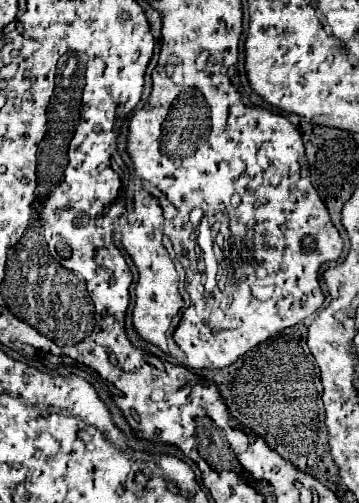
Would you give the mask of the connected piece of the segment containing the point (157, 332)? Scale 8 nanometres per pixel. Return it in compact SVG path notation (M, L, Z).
M140 186L140 192L136 194L136 204L134 204L134 216L132 220L128 220L128 228L122 230L122 244L140 274L136 284L136 306L132 312L133 326L141 338L168 352L166 332L170 328L172 318L178 314L184 302L178 292L178 272L174 268L174 262L168 256L168 250L162 246L164 222L166 218L162 216L162 206L158 198L154 198L150 192L146 192Z

